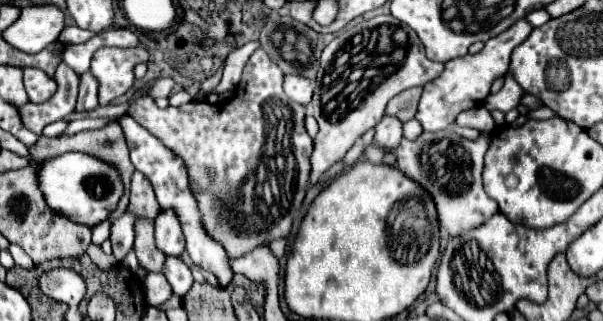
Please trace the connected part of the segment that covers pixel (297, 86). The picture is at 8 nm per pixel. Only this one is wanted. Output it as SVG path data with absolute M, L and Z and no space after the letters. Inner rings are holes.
M286 75L284 79L284 93L298 105L308 107L312 99L312 83L306 79L300 79L298 75Z

